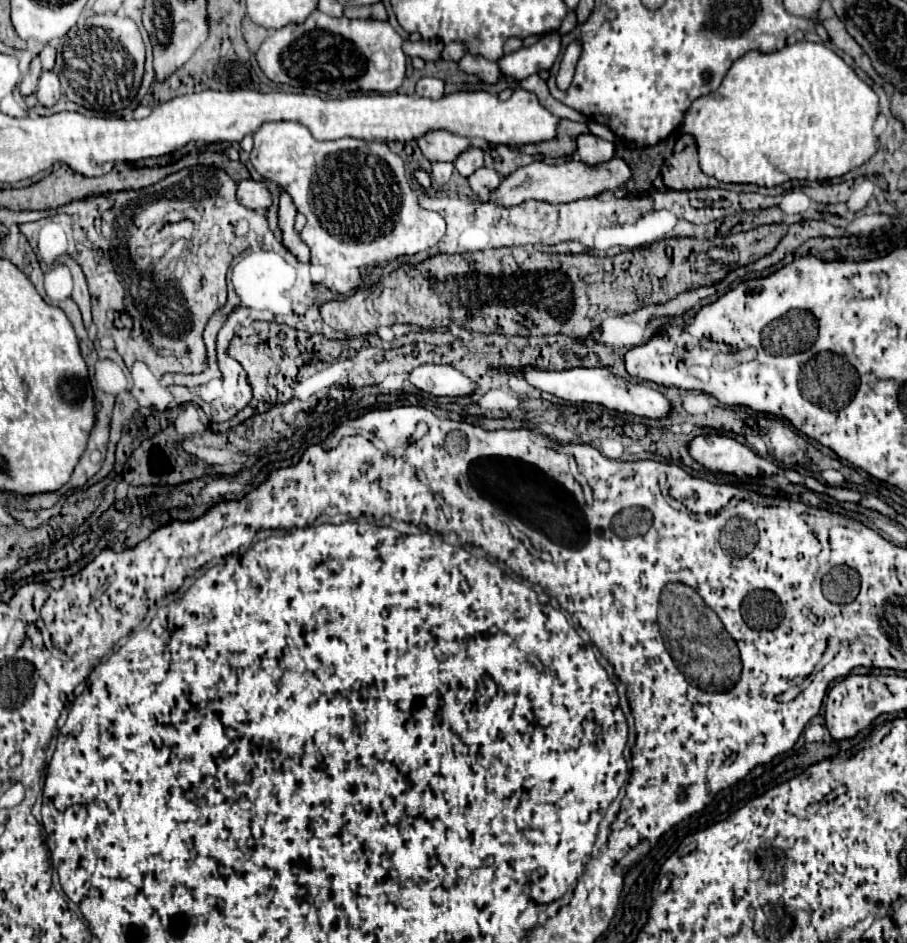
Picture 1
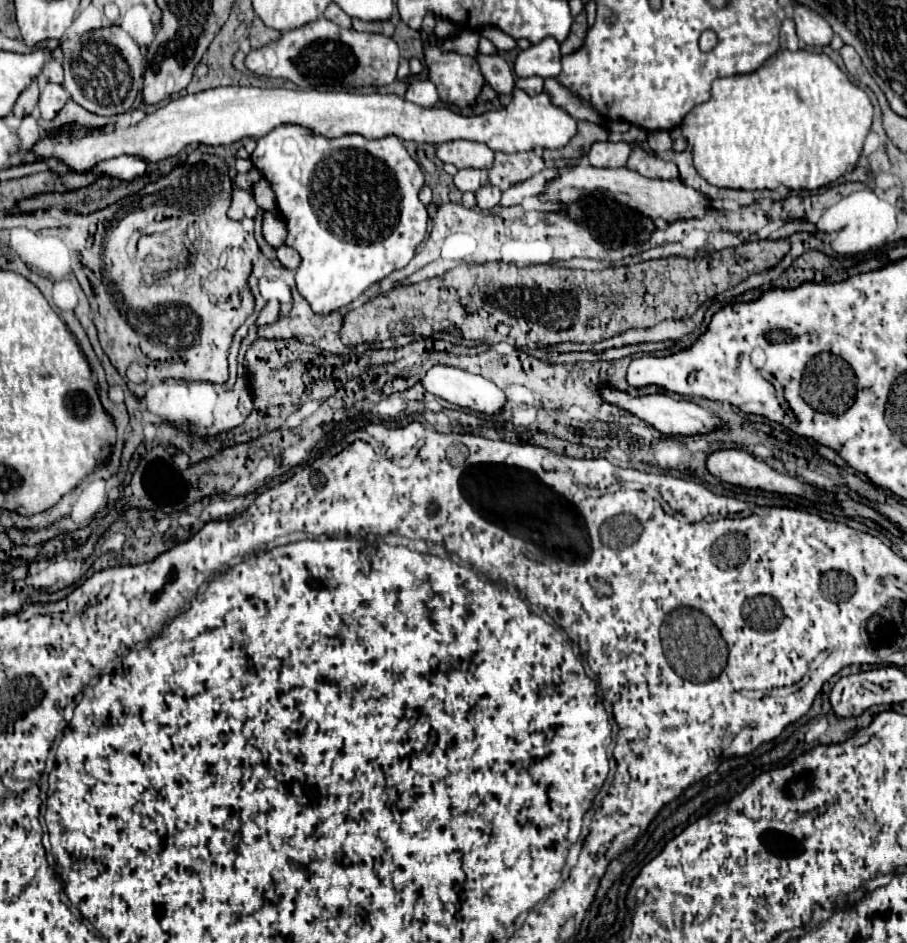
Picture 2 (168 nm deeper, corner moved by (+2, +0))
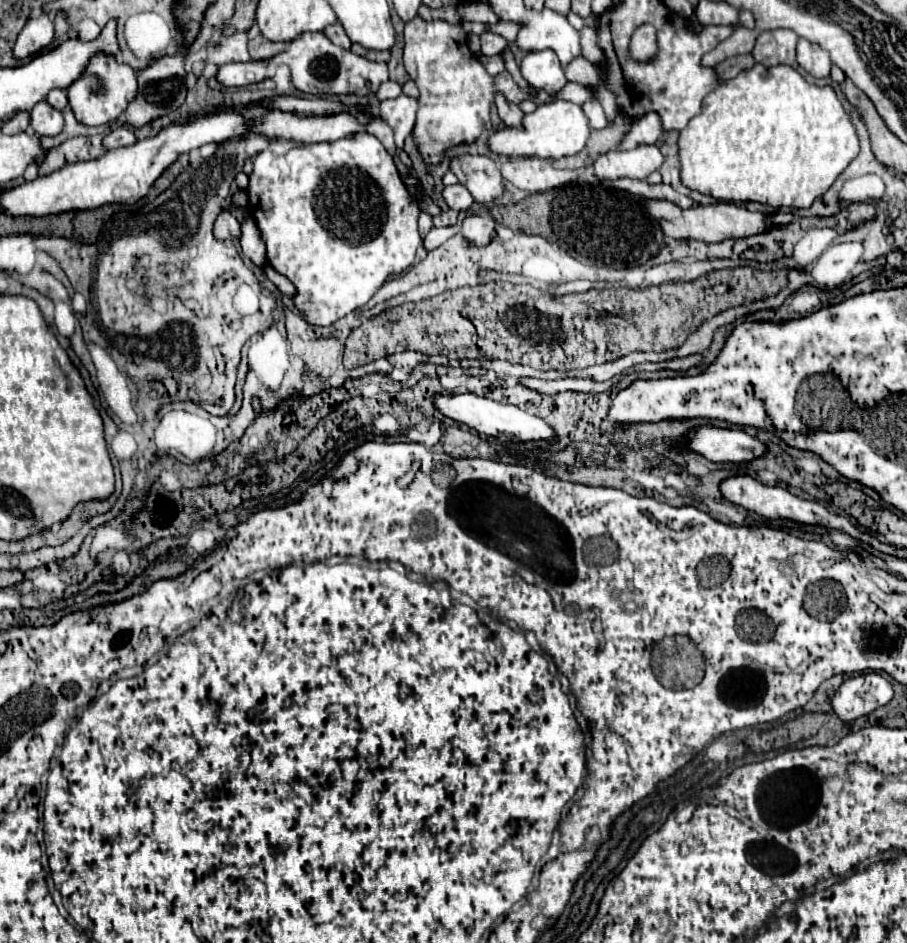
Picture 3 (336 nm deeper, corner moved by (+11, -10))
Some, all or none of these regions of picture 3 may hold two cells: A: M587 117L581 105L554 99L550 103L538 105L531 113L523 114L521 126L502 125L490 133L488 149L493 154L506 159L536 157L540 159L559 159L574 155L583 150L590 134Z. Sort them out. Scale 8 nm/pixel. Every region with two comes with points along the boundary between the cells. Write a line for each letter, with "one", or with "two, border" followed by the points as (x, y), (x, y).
A: one

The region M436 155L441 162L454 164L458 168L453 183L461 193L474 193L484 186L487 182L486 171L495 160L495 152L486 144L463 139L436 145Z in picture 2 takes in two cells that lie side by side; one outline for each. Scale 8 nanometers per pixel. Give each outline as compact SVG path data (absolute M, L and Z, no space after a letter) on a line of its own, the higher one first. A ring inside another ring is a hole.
M463 139L436 145L436 155L441 162L454 164L458 169L476 168L481 171L488 171L495 160L495 152L486 144Z
M476 168L458 169L453 177L453 183L461 193L477 192L486 182L486 171L481 171Z

